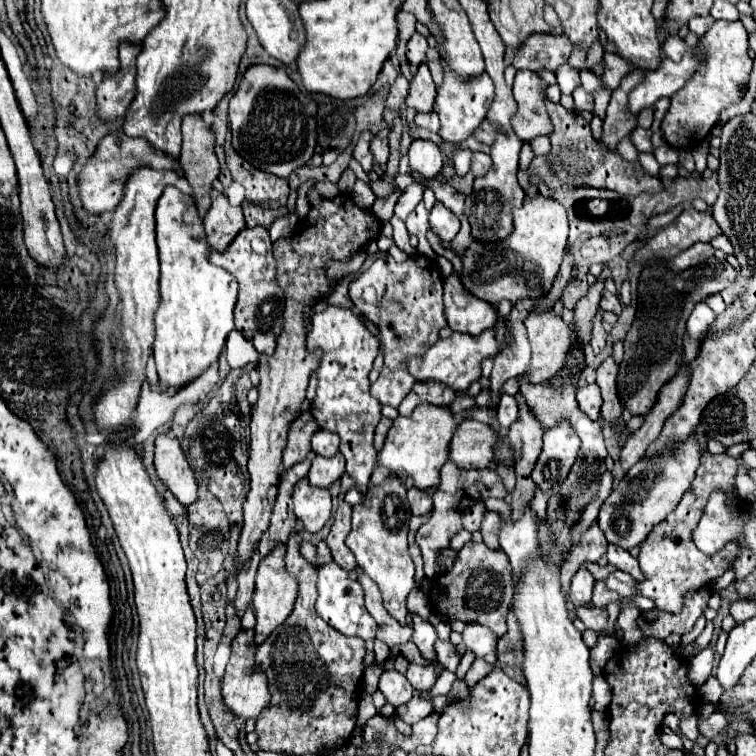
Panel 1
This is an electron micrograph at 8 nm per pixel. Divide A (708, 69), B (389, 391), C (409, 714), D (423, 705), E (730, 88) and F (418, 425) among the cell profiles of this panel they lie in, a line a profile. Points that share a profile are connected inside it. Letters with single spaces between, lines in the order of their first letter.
A E
B
C D
F

